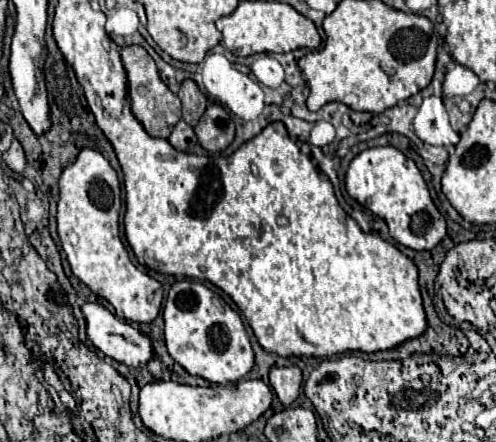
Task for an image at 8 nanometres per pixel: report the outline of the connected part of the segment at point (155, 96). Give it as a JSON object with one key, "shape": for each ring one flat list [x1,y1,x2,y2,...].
{"shape":[[128,46,128,48,120,48,120,54,122,54,124,68,128,70,128,94,130,94,132,110,134,110,136,118,144,124,144,128,150,136,168,138,170,132,174,130,176,122,180,120,180,100,178,100,178,96,172,94,166,88,166,84,162,84,162,80,158,76,158,68,144,48]]}

